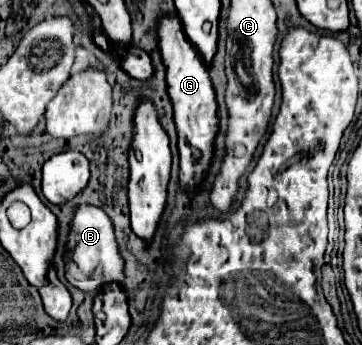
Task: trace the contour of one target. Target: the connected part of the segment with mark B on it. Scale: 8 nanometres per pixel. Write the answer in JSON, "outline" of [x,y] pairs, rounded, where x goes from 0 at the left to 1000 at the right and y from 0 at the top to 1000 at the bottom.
{"outline":[[[221,591],[204,609],[199,643],[193,643],[193,678],[188,678],[188,730],[199,759],[215,771],[215,794],[193,800],[182,788],[182,812],[221,835],[227,846],[243,846],[254,858],[265,858],[276,846],[276,835],[304,817],[343,817],[343,754],[326,730],[326,707],[320,707],[320,684],[315,684],[315,661],[309,643],[298,638],[298,626],[249,591]]]}

